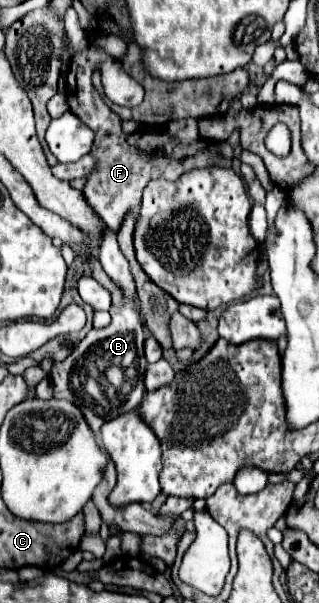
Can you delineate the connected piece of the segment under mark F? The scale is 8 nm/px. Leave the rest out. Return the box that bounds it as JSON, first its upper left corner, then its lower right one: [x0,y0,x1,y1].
[66,45,232,233]

